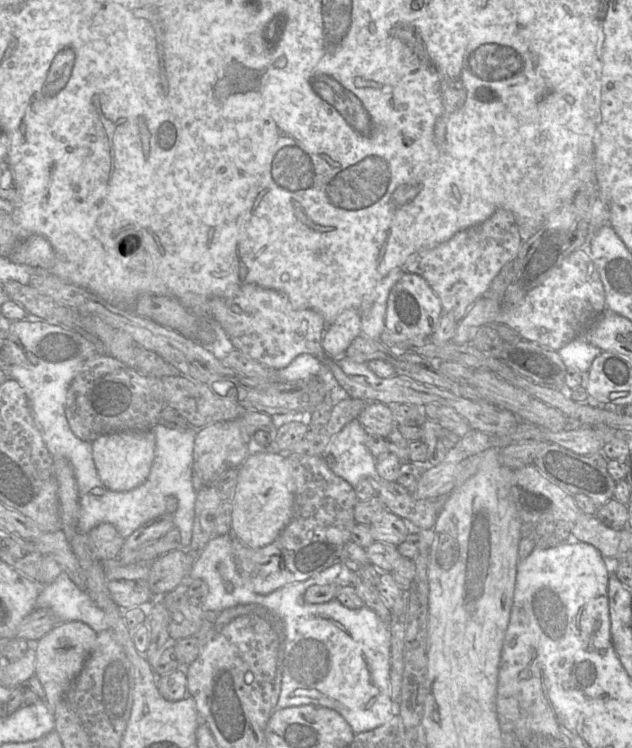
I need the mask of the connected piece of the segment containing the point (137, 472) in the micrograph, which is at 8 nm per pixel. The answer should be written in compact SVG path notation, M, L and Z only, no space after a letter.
M124 430L99 436L91 442L93 460L103 484L116 492L129 491L148 477L155 456L155 434L152 430Z

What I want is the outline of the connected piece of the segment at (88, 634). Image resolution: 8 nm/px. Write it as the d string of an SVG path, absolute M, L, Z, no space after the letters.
M70 621L58 623L35 643L35 676L37 676L43 687L47 706L52 713L63 694L80 673L92 651L96 638L97 632L87 624L80 621Z

